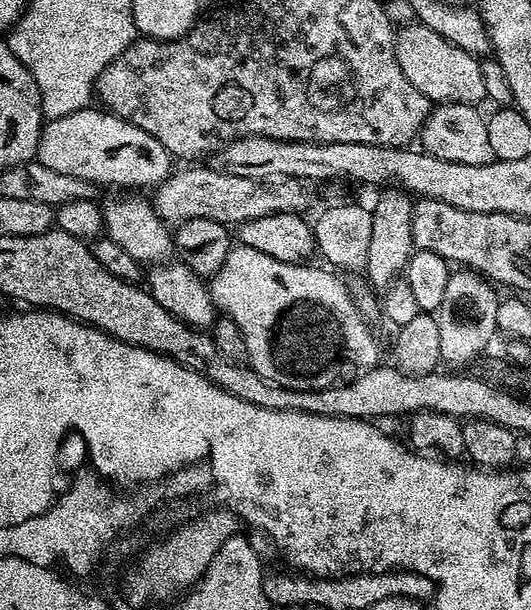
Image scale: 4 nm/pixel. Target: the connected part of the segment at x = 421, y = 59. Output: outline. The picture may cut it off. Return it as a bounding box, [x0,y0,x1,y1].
[395,20,487,106]

